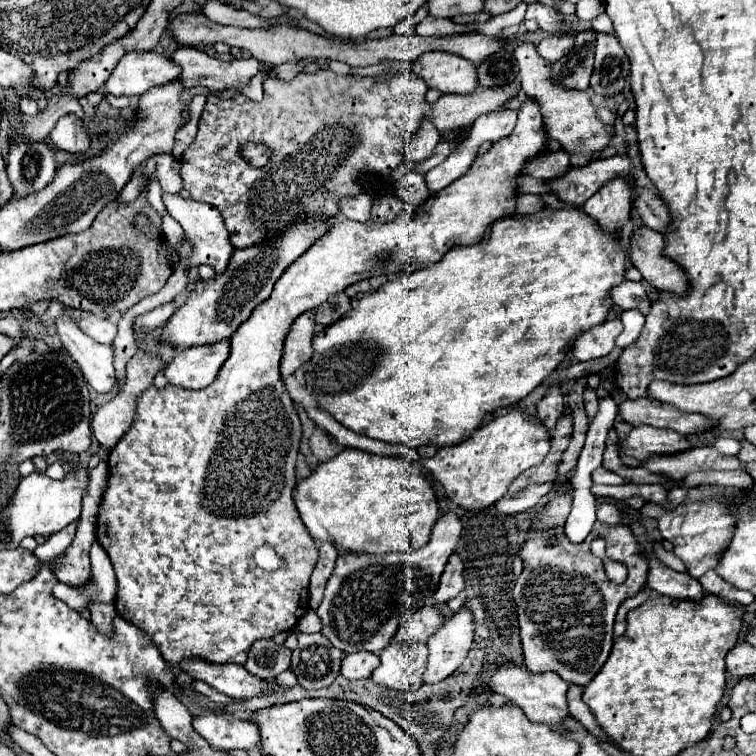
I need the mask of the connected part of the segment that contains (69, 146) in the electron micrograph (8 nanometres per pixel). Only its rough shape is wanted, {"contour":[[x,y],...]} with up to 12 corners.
{"contour":[[65,115],[51,131],[51,145],[85,155],[89,139],[77,115]]}

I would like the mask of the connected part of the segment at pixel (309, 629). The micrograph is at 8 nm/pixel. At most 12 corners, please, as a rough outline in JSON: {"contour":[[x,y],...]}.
{"contour":[[309,609],[297,623],[299,633],[319,631],[319,617]]}

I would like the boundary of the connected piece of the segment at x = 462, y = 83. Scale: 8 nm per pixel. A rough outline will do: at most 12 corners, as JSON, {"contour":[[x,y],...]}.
{"contour":[[423,53],[411,69],[429,89],[469,95],[475,65],[451,53]]}

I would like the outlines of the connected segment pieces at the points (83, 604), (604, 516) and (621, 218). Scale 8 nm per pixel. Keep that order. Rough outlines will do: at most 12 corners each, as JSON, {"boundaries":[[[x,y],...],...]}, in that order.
{"boundaries":[[[93,543],[91,579],[73,587],[57,583],[53,595],[75,611],[111,605],[115,571]],[[613,503],[597,507],[597,519],[609,525],[621,523],[621,511]],[[615,177],[591,195],[583,209],[619,227],[629,219],[631,185]]]}

